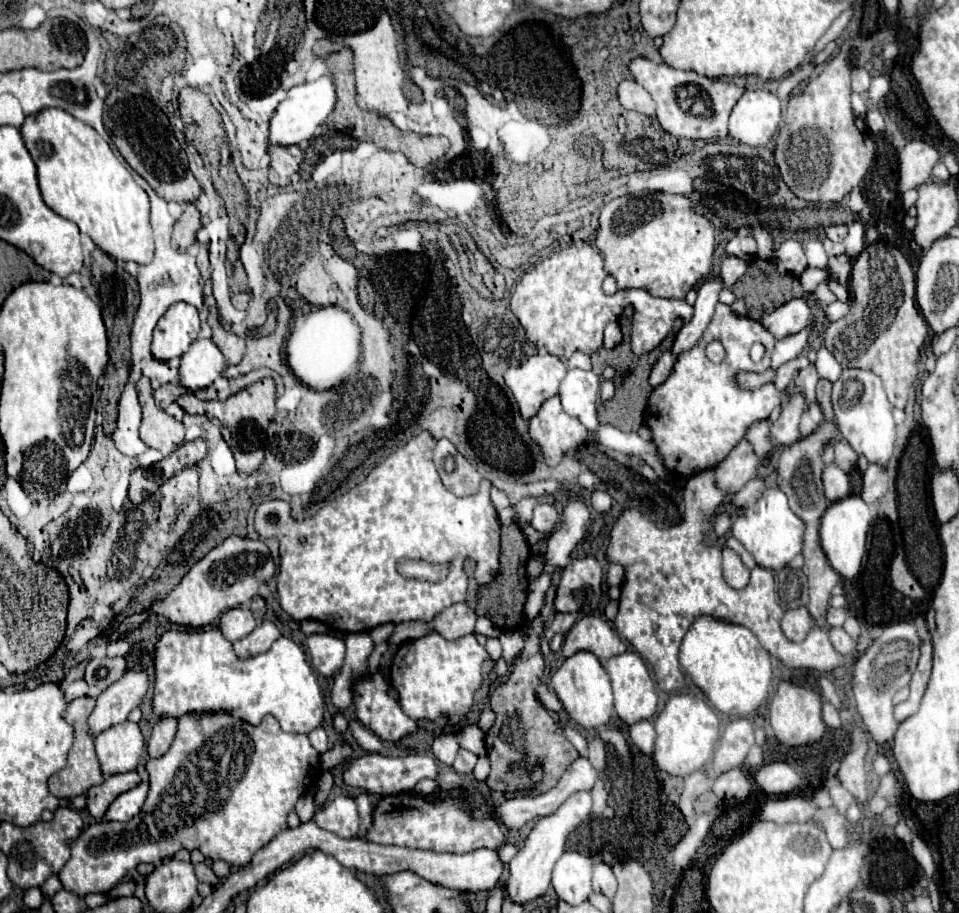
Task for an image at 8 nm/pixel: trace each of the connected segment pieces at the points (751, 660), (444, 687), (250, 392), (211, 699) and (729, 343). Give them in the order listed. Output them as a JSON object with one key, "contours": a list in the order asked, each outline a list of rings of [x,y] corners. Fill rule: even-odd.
{"contours":[[[[699,618],[681,642],[679,662],[695,686],[701,688],[709,702],[723,714],[747,716],[769,696],[773,676],[771,656],[745,626],[729,624],[717,618]]],[[[429,632],[399,648],[397,660],[389,666],[389,678],[399,694],[399,704],[409,718],[436,720],[446,715],[448,723],[455,725],[473,706],[473,694],[481,686],[481,664],[487,658],[489,652],[475,640],[475,636],[445,640],[437,632]]],[[[271,378],[259,380],[239,394],[233,394],[226,400],[203,401],[194,394],[185,394],[177,398],[177,404],[190,415],[205,415],[208,418],[217,418],[221,422],[221,434],[227,446],[233,450],[237,470],[243,474],[251,474],[263,462],[263,438],[267,432],[269,422],[275,416],[275,382]]],[[[219,628],[213,630],[169,630],[157,642],[155,652],[155,696],[153,696],[153,710],[159,716],[173,716],[179,718],[187,712],[203,712],[203,710],[225,710],[233,716],[249,722],[259,724],[265,714],[273,714],[283,732],[307,734],[313,728],[321,726],[325,702],[319,688],[319,682],[305,658],[305,652],[289,638],[279,638],[267,652],[253,656],[249,660],[237,660],[233,646],[229,640],[223,638]]],[[[717,304],[713,322],[703,334],[703,340],[689,352],[677,356],[669,378],[655,388],[655,400],[649,400],[645,410],[645,424],[651,428],[653,444],[671,476],[689,478],[695,472],[719,466],[731,448],[735,448],[735,444],[745,436],[747,428],[759,420],[767,420],[773,408],[781,404],[783,392],[773,384],[743,392],[731,382],[731,374],[739,370],[765,372],[771,366],[773,346],[775,338],[759,322],[741,318],[733,314],[729,306]],[[713,340],[719,340],[725,348],[725,360],[721,364],[713,364],[705,358],[705,346]],[[755,342],[765,346],[765,356],[759,364],[749,356]]]]}

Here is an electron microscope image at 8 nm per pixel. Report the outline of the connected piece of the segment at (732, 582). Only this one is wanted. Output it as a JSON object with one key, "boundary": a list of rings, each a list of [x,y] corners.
{"boundary":[[[723,550],[723,578],[731,588],[745,588],[749,584],[749,570],[733,550]]]}

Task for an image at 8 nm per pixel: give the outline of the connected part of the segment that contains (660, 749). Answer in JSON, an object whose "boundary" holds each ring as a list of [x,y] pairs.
{"boundary":[[[671,694],[665,708],[655,718],[655,752],[653,760],[659,770],[665,770],[673,776],[687,776],[691,772],[703,770],[713,756],[715,742],[719,738],[719,718],[715,710],[697,696],[691,694]]]}

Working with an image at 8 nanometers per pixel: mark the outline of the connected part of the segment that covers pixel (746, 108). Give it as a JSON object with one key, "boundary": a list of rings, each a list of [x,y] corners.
{"boundary":[[[747,90],[731,112],[729,136],[749,146],[763,146],[777,132],[779,120],[781,102],[773,92]]]}

